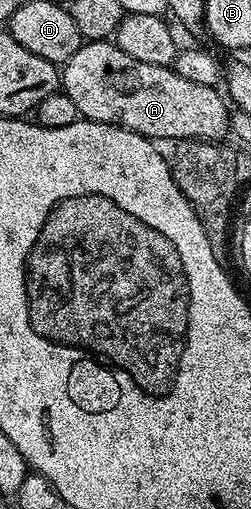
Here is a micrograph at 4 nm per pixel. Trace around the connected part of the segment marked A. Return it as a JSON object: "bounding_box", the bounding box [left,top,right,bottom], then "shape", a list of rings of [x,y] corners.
{"bounding_box":[60,40,231,141],"shape":[[[90,40],[82,43],[77,53],[60,69],[61,88],[75,102],[78,117],[100,124],[120,124],[140,136],[155,141],[159,138],[183,138],[184,140],[220,141],[231,128],[231,108],[226,97],[214,86],[199,86],[191,78],[183,78],[172,67],[151,66],[151,62],[139,62],[131,54],[123,54],[115,42]]]}

